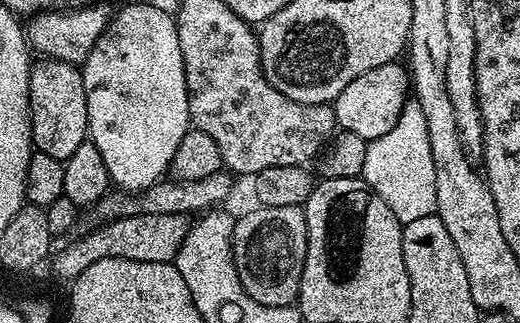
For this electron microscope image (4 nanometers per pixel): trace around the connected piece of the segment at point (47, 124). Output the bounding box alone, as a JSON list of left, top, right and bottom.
[30,59,88,162]

